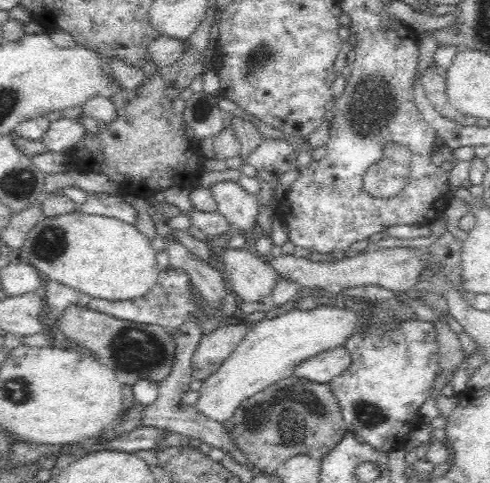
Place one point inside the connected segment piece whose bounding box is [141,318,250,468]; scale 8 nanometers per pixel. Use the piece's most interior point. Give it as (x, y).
(166, 412)

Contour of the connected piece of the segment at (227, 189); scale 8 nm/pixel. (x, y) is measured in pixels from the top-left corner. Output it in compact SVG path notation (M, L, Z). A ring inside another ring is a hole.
M226 180L208 188L222 214L233 229L251 231L257 227L258 200L238 182Z

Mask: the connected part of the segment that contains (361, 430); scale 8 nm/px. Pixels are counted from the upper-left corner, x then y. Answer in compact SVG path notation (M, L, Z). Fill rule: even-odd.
M410 320L396 330L366 330L364 334L354 334L343 347L351 354L352 362L348 370L333 378L328 385L340 405L347 428L360 442L368 443L380 453L402 449L410 432L423 422L420 408L433 390L439 362L435 327L429 321Z

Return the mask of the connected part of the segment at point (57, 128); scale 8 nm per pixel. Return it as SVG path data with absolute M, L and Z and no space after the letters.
M62 117L50 123L41 141L50 152L61 152L62 154L72 151L83 141L88 130L78 119Z

